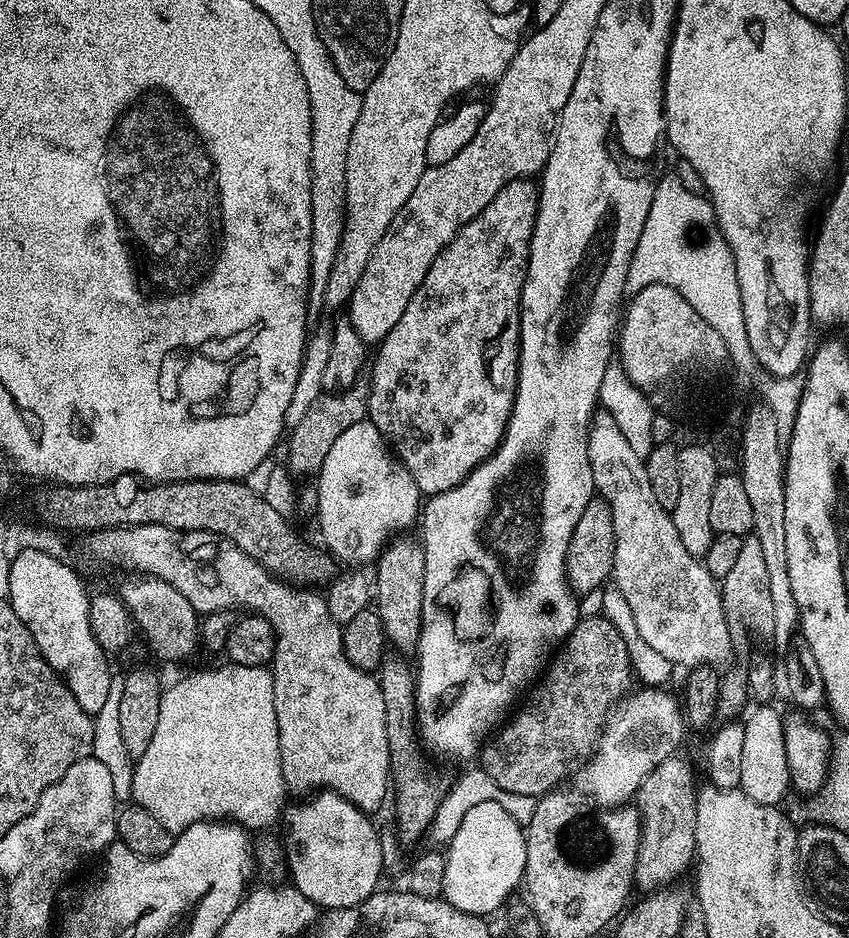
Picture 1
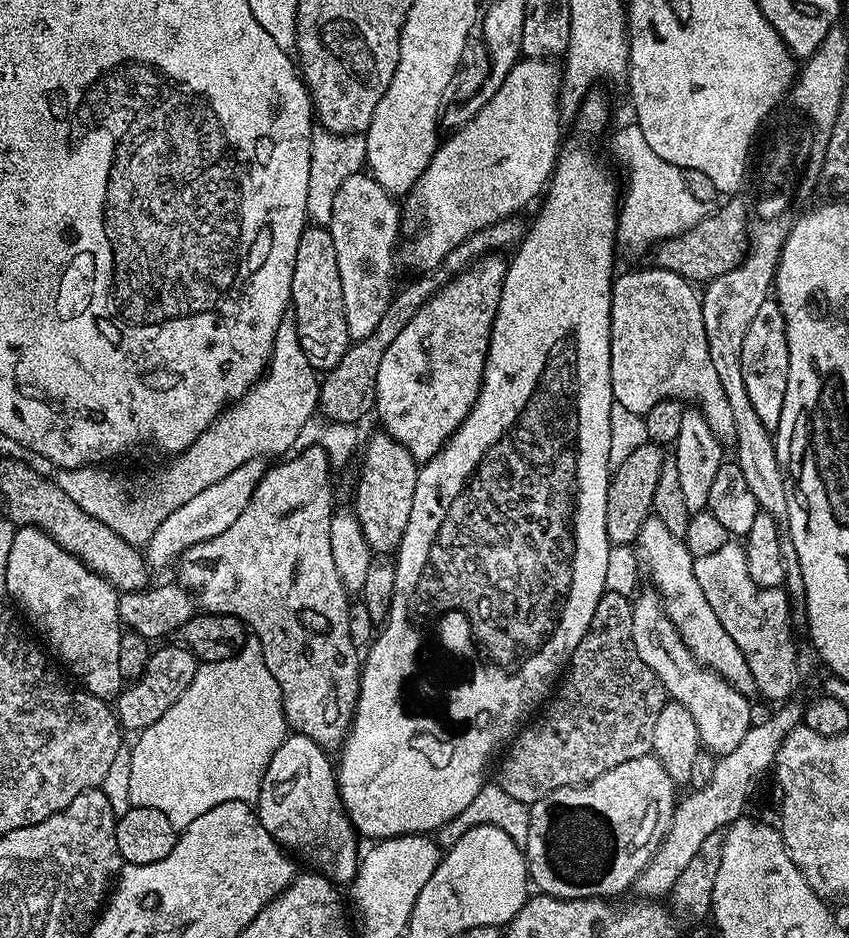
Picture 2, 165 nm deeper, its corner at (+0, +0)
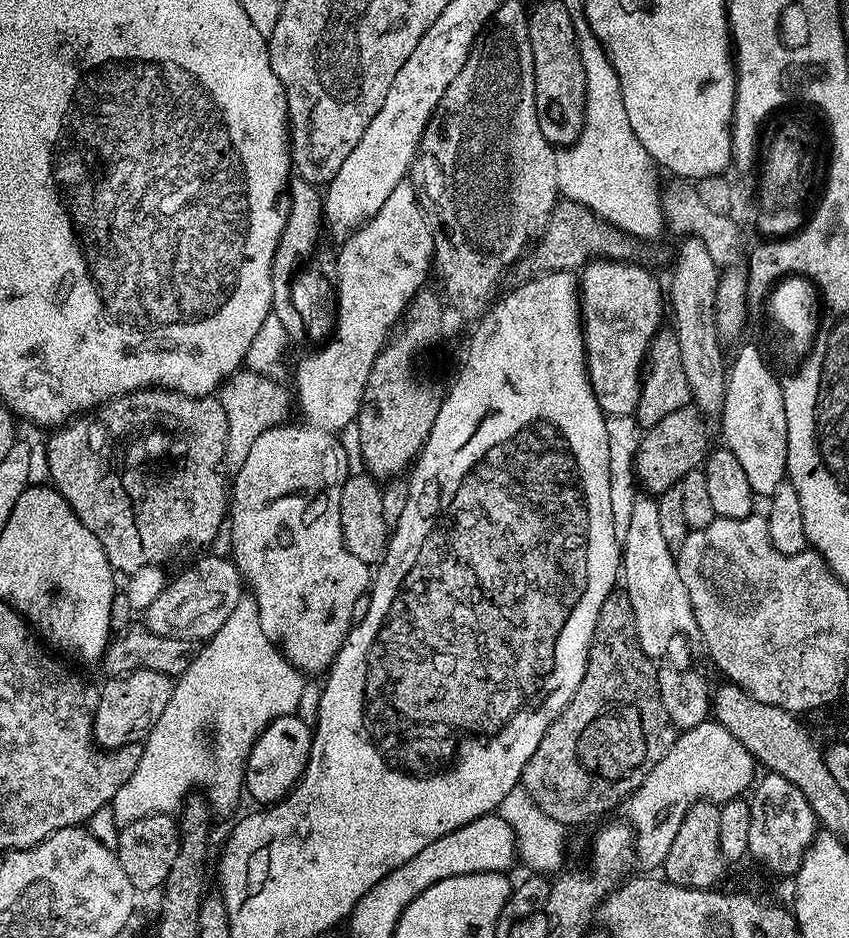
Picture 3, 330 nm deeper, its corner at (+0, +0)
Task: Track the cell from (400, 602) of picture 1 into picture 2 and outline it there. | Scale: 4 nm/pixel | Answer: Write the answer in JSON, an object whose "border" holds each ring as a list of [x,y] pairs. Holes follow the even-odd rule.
{"border":[[[376,430],[369,438],[368,445],[363,445],[362,454],[363,450],[364,462],[360,466],[360,481],[356,484],[354,511],[373,553],[392,554],[399,549],[406,534],[406,524],[410,522],[410,509],[414,506],[414,486],[418,482],[420,468],[410,450],[406,450],[402,442],[383,430]]]}

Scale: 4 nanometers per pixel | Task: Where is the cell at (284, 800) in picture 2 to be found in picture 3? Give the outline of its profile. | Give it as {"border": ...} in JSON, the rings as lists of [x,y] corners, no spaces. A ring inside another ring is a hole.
{"border":[[[300,714],[279,716],[254,742],[244,767],[243,787],[257,800],[257,805],[271,806],[295,788],[308,765],[313,729]]]}

